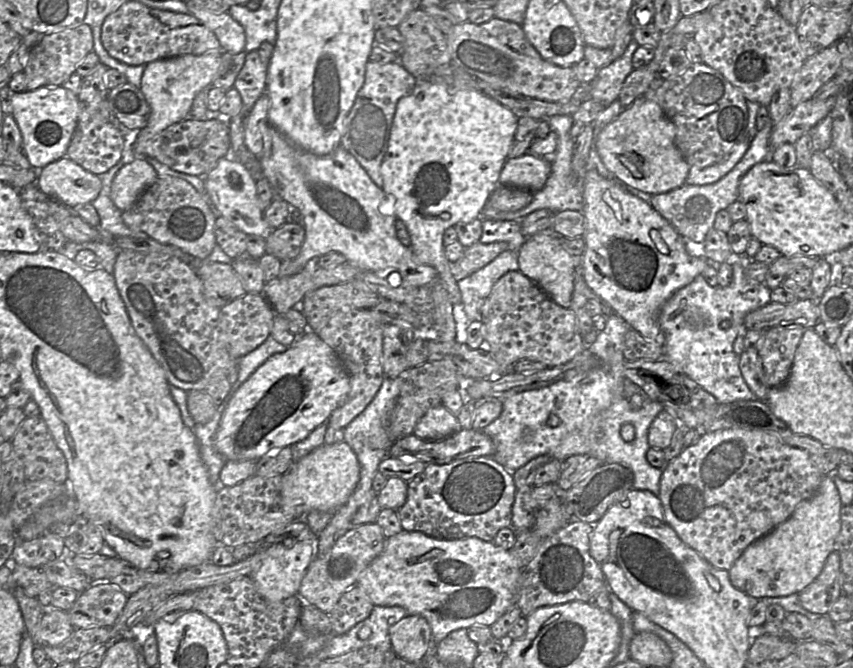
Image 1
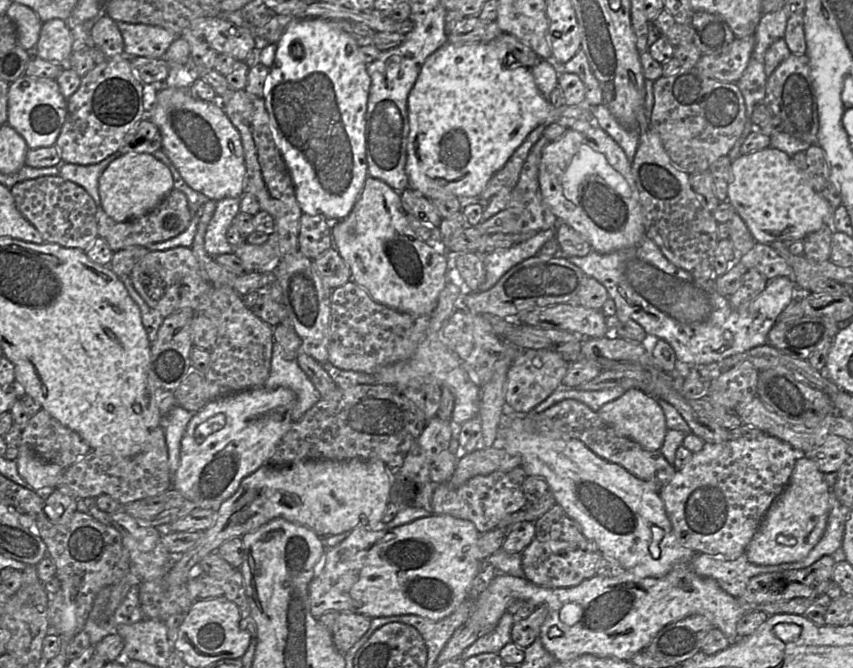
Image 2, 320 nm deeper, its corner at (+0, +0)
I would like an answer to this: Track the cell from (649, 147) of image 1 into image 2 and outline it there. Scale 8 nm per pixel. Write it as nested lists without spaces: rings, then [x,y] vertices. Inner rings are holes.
[[[502,41],[463,45],[446,42],[427,58],[408,96],[410,130],[406,172],[409,187],[429,199],[455,195],[462,200],[478,200],[490,179],[505,166],[538,125],[558,123],[569,129],[583,131],[597,123],[586,107],[554,107],[542,96],[530,68],[506,67],[505,57],[508,54],[509,47]]]

